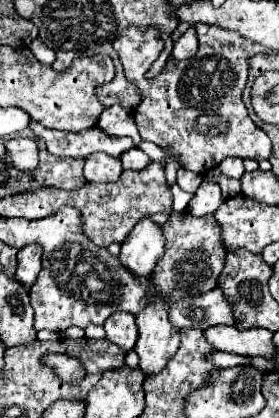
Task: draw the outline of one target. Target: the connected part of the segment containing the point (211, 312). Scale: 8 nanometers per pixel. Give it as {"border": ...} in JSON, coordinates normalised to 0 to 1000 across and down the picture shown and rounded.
{"border":[[[789,687],[767,696],[703,706],[695,715],[645,715],[645,725],[616,725],[602,739],[602,763],[624,782],[710,782],[746,787],[753,778],[839,778],[832,734],[817,730]]]}

